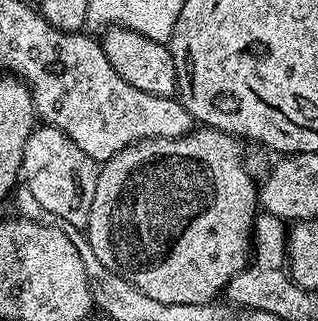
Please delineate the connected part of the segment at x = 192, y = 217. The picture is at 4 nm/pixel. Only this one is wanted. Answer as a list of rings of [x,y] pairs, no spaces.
[[[197,127],[195,130],[187,132],[185,136],[178,138],[154,138],[153,140],[140,140],[136,144],[126,146],[114,158],[103,161],[98,168],[98,182],[94,190],[94,202],[90,206],[90,218],[86,235],[98,262],[114,274],[126,278],[142,294],[154,298],[158,302],[170,302],[171,304],[211,304],[217,299],[216,296],[225,291],[228,283],[241,272],[249,267],[250,253],[253,251],[252,230],[258,215],[258,184],[252,181],[252,176],[248,173],[248,168],[244,165],[245,145],[239,139],[230,134],[226,134],[217,128]]]

